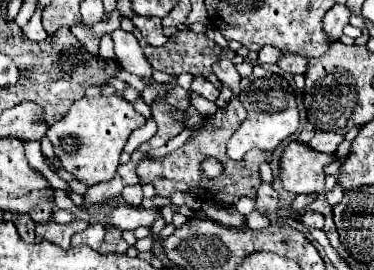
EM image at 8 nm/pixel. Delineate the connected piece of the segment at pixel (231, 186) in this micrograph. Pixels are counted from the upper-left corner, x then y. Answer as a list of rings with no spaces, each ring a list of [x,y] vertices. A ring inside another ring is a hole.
[[[232,98],[226,108],[208,116],[204,120],[204,124],[200,126],[200,130],[196,130],[182,148],[162,156],[162,158],[156,158],[156,160],[148,160],[148,158],[140,160],[138,168],[136,168],[140,184],[152,184],[156,188],[158,196],[164,196],[164,198],[172,196],[174,192],[190,192],[202,202],[218,202],[218,204],[236,204],[244,196],[256,200],[256,190],[260,184],[258,166],[246,166],[244,162],[234,162],[226,156],[226,142],[230,140],[230,136],[238,130],[238,126],[244,120],[246,120],[246,110],[244,110],[242,102],[238,98]],[[206,156],[220,158],[220,162],[224,166],[224,174],[220,178],[208,180],[206,176],[202,176],[200,162]]]

